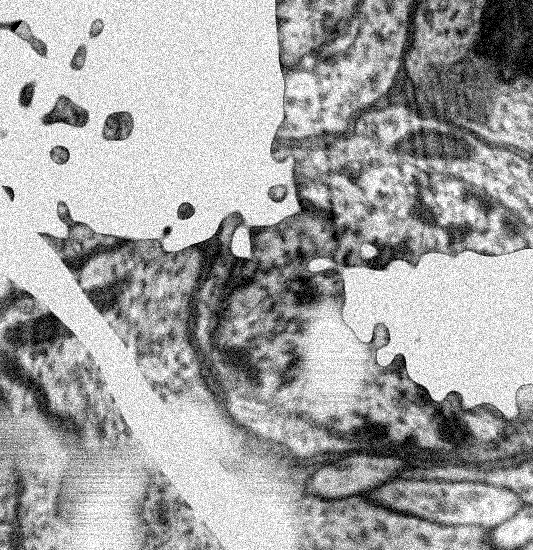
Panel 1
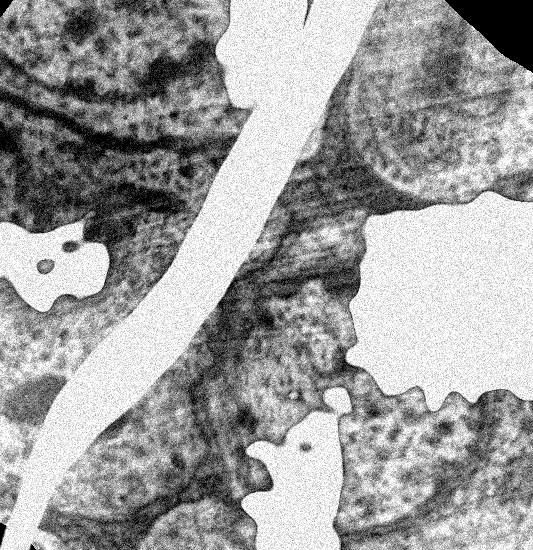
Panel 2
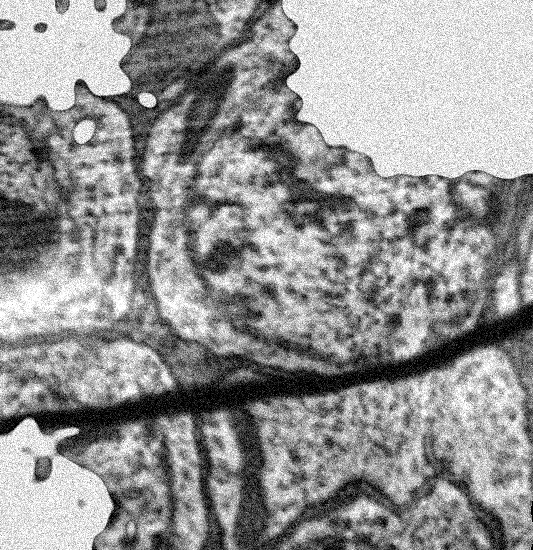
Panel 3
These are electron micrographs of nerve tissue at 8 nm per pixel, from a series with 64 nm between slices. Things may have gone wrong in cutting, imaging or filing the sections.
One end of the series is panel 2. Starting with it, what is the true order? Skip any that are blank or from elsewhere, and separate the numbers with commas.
2, 3, 1

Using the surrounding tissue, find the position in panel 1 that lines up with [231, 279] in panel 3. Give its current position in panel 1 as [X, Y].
[308, 224]

